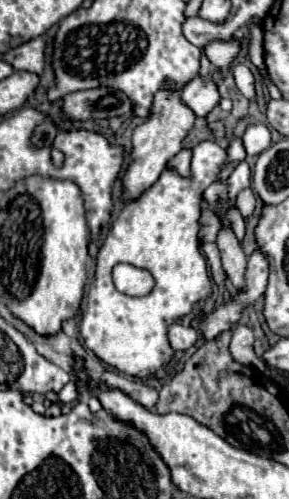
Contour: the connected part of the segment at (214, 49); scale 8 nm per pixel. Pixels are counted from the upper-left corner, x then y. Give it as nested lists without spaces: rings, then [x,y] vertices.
[[[230,39],[230,41],[226,41],[226,43],[214,41],[214,43],[210,43],[210,45],[204,47],[210,63],[212,63],[216,69],[222,69],[222,71],[232,65],[238,49],[240,49],[240,47],[238,47],[238,43],[236,43],[234,39]]]

